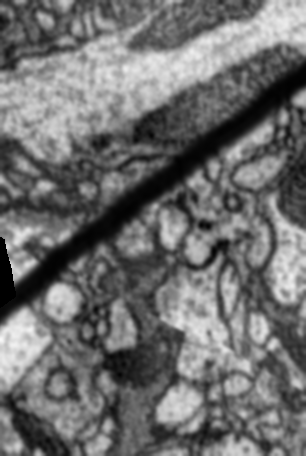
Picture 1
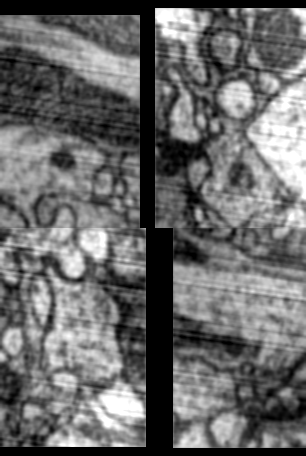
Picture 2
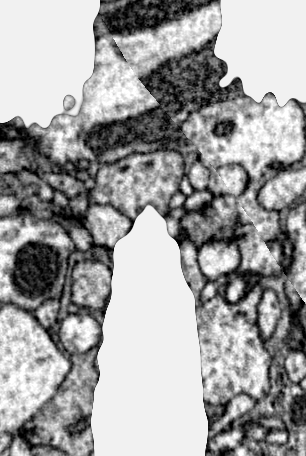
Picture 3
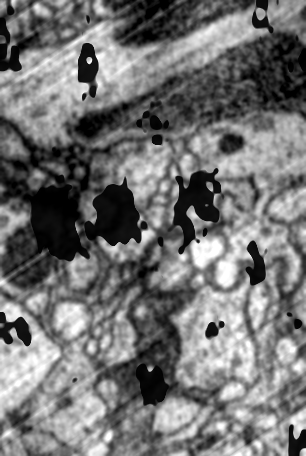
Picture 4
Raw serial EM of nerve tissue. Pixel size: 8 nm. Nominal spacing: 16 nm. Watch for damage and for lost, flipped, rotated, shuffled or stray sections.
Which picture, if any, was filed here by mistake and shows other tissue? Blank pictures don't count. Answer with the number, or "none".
none

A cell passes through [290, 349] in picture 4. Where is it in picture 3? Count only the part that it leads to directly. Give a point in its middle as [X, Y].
[297, 364]

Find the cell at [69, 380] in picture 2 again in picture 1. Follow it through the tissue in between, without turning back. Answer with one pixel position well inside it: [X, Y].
[234, 385]

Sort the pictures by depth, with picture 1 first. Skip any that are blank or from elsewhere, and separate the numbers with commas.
1, 2, 4, 3

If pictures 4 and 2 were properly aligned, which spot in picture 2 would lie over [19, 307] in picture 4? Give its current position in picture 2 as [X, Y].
[287, 87]

